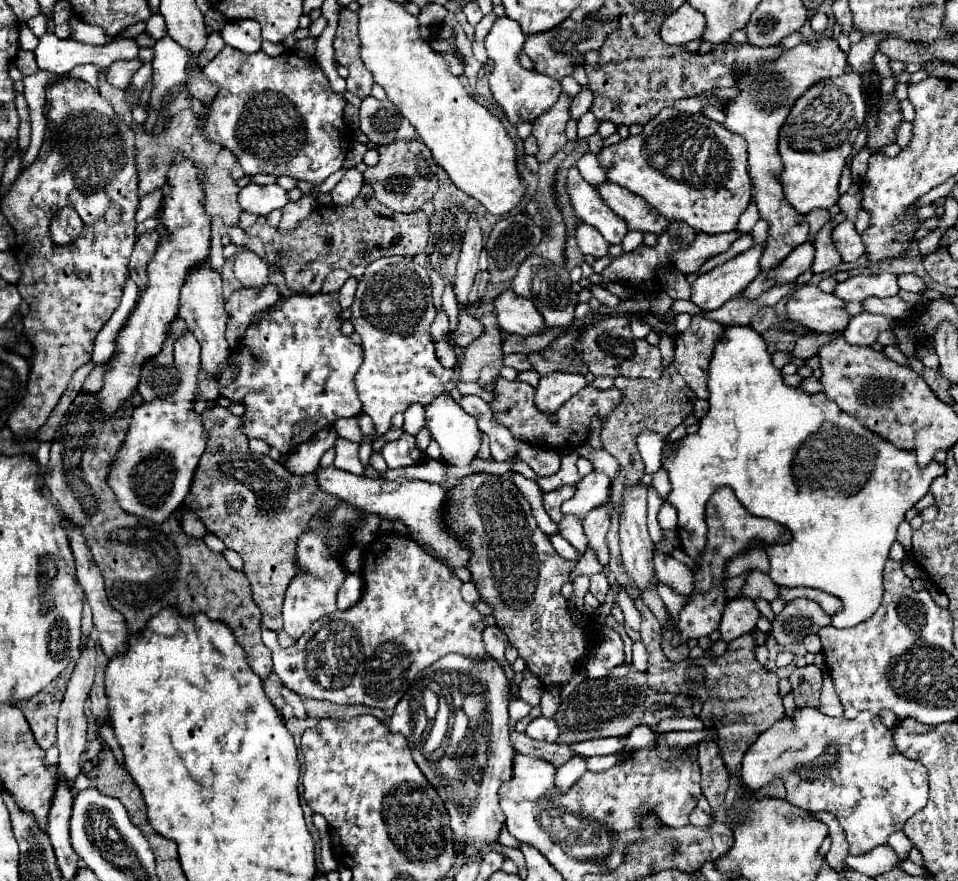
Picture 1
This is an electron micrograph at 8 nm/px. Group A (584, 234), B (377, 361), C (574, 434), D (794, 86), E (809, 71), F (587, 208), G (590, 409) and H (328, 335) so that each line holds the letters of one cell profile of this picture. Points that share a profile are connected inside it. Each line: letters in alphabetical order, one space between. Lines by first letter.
A
B
C G
D E
F
H

